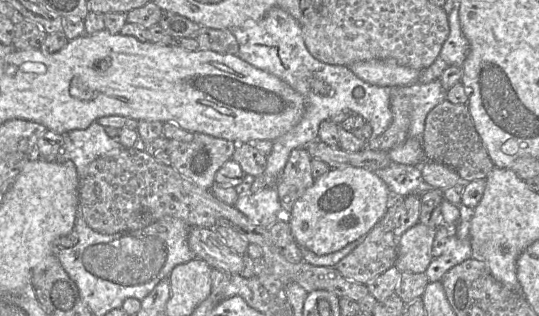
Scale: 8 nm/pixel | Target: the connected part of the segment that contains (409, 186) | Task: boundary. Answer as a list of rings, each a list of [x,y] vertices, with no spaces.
[[[391,162],[386,168],[374,171],[388,186],[392,196],[416,195],[420,198],[434,189],[425,182],[420,167]]]

